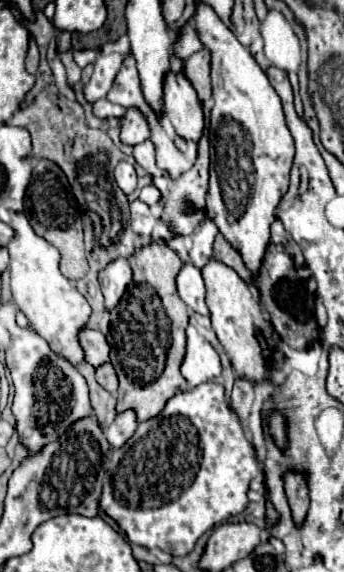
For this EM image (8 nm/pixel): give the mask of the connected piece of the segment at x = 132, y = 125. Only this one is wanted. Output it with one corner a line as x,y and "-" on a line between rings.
129,108
125,118
121,118
121,142
127,146
141,144
149,138
149,126
145,116
137,108

